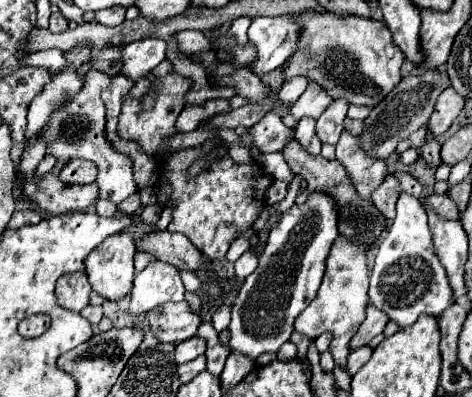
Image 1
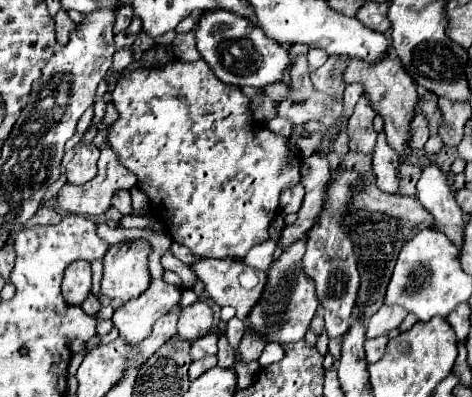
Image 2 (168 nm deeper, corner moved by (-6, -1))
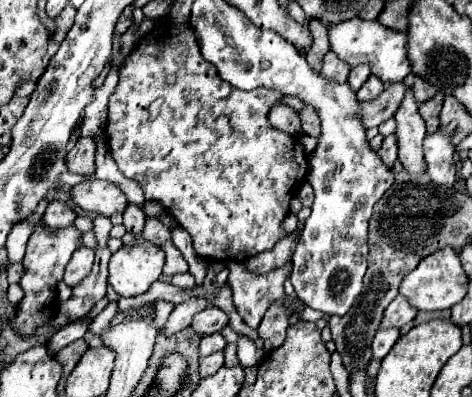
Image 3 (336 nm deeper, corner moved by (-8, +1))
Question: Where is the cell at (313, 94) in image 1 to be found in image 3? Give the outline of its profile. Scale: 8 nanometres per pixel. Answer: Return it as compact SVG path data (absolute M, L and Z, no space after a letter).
M328 52L328 54L324 56L324 66L322 66L322 70L320 70L322 76L328 76L330 80L336 80L338 84L344 84L344 82L348 80L348 72L350 72L350 66L344 64L342 60L338 60L336 54Z

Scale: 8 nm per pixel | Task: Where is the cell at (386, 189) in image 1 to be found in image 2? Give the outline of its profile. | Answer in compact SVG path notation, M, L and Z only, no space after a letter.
M384 132L378 134L378 140L376 140L376 148L374 148L374 154L372 154L372 168L374 168L374 174L376 174L376 186L382 190L382 192L390 192L390 194L396 194L398 192L398 154L394 154L394 150L388 146L386 142L386 136Z

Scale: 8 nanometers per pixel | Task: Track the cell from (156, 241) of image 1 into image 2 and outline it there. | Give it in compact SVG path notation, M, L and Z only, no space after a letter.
M198 258L198 262L192 266L196 276L204 282L206 292L212 296L212 300L218 306L232 306L236 308L236 318L246 320L252 312L252 306L260 300L268 274L262 270L256 270L258 284L250 290L240 286L240 274L246 270L244 260L236 258Z

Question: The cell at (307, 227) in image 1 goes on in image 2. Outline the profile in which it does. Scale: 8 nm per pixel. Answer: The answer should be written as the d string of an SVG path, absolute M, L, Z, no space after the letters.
M306 240L294 242L288 250L284 250L280 260L272 262L262 300L248 316L252 322L250 330L258 330L268 342L298 342L298 338L304 338L318 308L314 286L310 286L310 280L302 274L302 250L306 250Z

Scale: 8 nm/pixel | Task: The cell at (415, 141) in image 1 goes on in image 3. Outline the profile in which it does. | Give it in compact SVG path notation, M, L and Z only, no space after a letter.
M438 92L432 100L420 104L420 116L422 116L424 122L426 122L428 134L436 132L436 128L440 126L440 124L438 124L438 114L440 114L440 108L442 108L442 98L444 98L444 94Z

